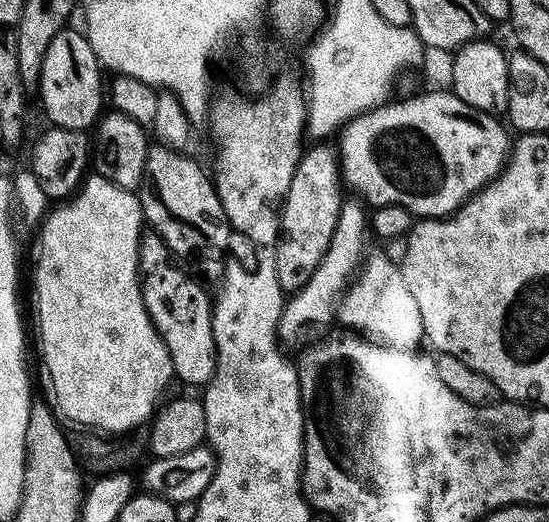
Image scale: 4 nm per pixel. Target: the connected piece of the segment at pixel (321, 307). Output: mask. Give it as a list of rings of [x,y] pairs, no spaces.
[[[344,200],[339,211],[338,221],[332,241],[320,261],[309,283],[290,297],[282,306],[278,335],[287,343],[293,342],[305,334],[308,327],[326,323],[331,317],[331,305],[336,302],[337,292],[343,282],[349,279],[356,258],[364,254],[368,232],[367,213],[352,200]]]

